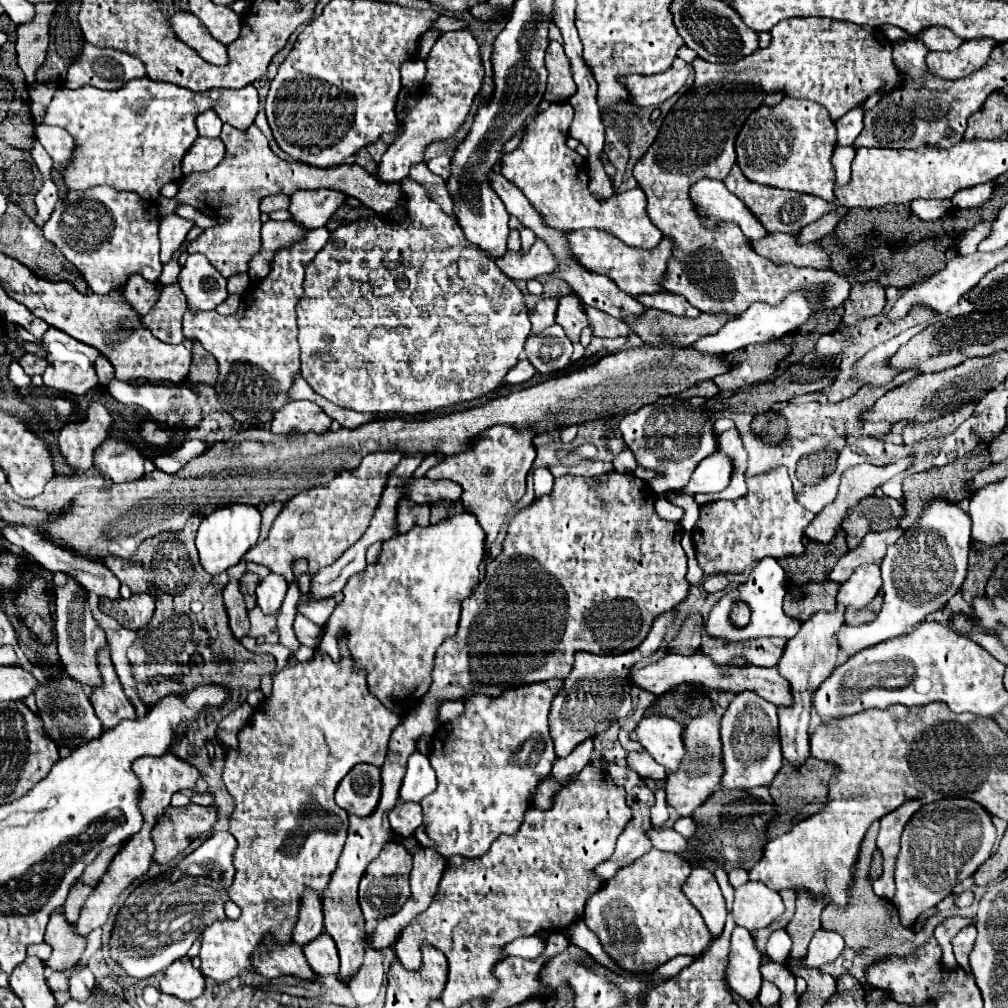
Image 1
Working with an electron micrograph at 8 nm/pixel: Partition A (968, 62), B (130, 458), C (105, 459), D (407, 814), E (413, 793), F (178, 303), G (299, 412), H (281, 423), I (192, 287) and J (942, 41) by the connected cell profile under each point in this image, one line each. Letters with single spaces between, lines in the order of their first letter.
A
B C
D
E
F
G H
I
J

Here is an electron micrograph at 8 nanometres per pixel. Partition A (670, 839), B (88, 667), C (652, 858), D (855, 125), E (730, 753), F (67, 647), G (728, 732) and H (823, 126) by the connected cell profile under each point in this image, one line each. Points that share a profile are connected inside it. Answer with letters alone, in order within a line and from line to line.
A
B F
C
D
E G
H

